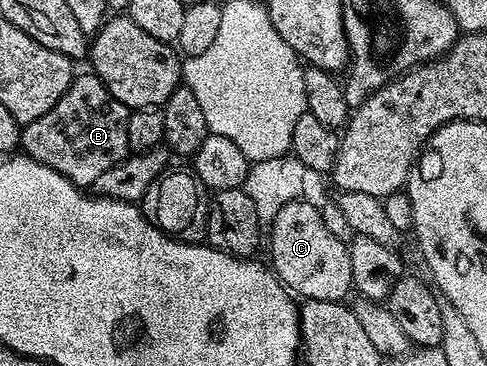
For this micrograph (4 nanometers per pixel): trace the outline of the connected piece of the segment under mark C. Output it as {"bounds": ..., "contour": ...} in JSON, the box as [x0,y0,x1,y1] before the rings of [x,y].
{"bounds":[269,199,352,301],"contour":[[[306,199],[285,203],[285,207],[281,207],[277,215],[271,218],[269,228],[271,228],[270,268],[296,298],[309,301],[343,301],[346,293],[352,292],[348,242],[337,239],[337,235],[329,232],[329,227],[325,227],[323,211],[318,204],[315,206]]]}

